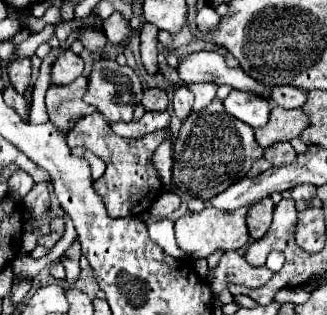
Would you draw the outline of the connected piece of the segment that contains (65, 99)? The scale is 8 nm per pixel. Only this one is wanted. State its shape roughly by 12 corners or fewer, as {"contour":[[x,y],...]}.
{"contour":[[87,77],[49,87],[49,121],[65,129],[71,117],[95,113],[83,101]]}

